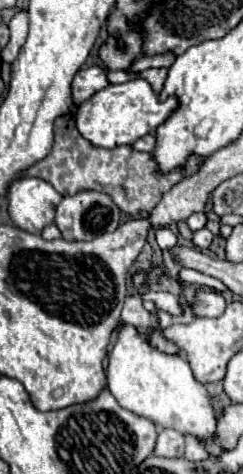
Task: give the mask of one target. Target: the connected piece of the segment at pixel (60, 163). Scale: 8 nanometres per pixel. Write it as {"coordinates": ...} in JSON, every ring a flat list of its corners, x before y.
{"coordinates":[[68,114,54,122,52,152,44,160,28,168,26,176,34,176,50,182,62,196,70,196,80,190,104,192,116,202,116,206,122,212,136,216,140,212,150,212,158,204,160,196,168,192,182,178,182,172,174,170,170,174,160,174,150,154,136,152,130,146,118,146,114,150,92,146,88,140,84,140,78,134,74,116]]}

